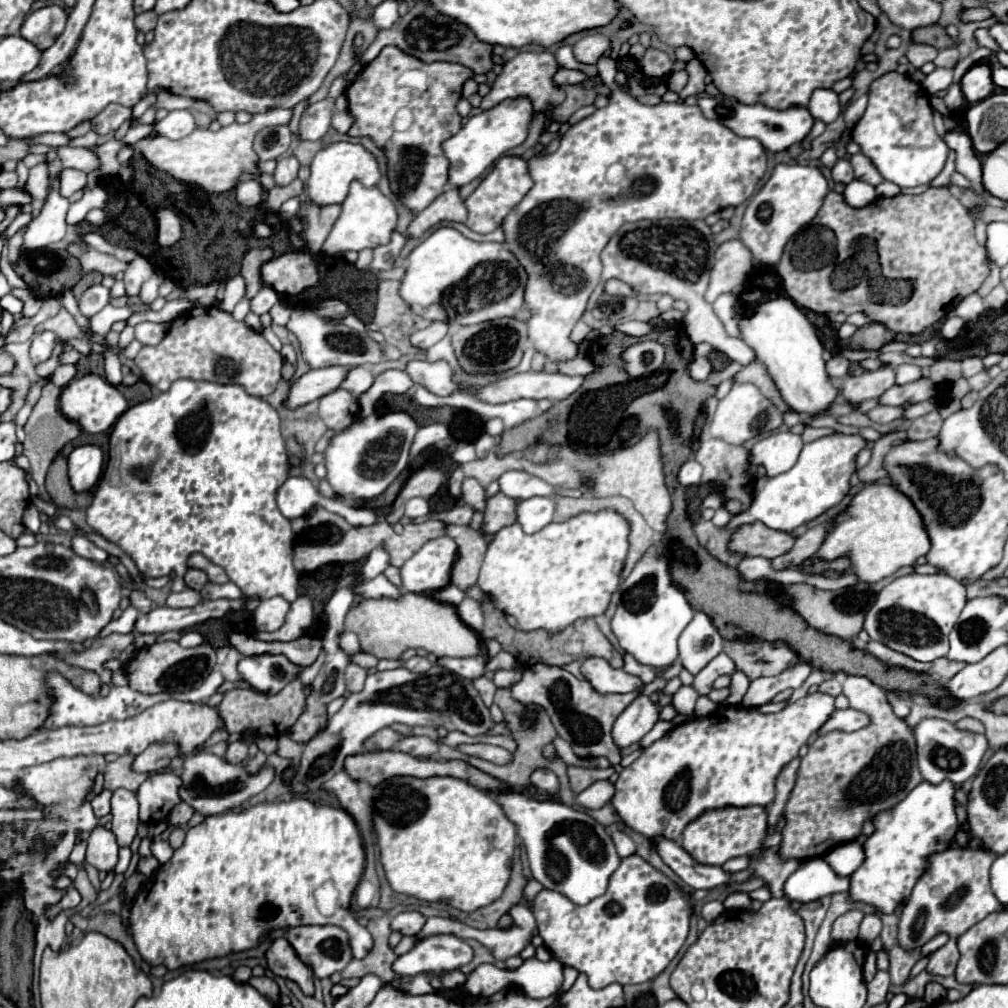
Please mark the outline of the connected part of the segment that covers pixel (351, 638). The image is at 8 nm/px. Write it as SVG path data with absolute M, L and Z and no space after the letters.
M344 633L344 637L340 639L340 647L342 647L346 653L350 653L350 655L360 651L358 639L356 639L356 635L352 635L352 633Z

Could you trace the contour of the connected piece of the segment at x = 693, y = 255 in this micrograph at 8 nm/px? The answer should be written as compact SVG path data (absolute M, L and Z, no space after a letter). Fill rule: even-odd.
M662 219L662 221L640 221L624 225L618 235L610 239L602 251L602 281L620 279L626 281L636 293L664 293L672 299L686 301L690 307L690 323L684 323L692 343L708 343L716 351L724 353L730 361L742 367L756 361L756 353L740 339L730 337L716 317L710 303L706 303L704 293L708 287L708 275L714 265L714 235L704 221L682 221L682 219ZM626 243L626 245L624 245Z

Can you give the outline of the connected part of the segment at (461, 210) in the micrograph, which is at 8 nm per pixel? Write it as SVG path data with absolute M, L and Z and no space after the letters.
M448 189L438 195L424 211L416 213L414 221L408 227L410 237L422 237L428 229L432 229L440 221L466 221L466 207L458 195L458 189Z

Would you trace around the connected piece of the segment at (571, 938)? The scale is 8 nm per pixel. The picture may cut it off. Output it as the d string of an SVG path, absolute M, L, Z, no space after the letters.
M640 855L622 859L604 895L580 907L558 891L542 889L532 901L544 947L564 965L588 975L590 987L644 983L658 977L688 935L688 903L676 885Z

